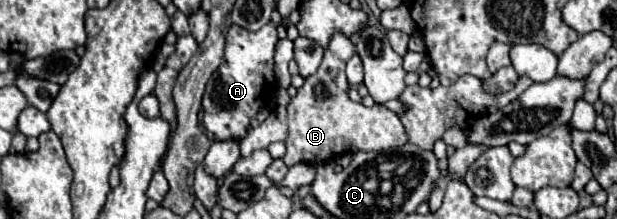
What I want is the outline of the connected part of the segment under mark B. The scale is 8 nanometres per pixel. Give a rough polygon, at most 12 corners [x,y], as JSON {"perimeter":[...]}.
{"perimeter":[[331,35],[287,107],[285,165],[407,143],[399,117],[349,99],[355,55]]}

